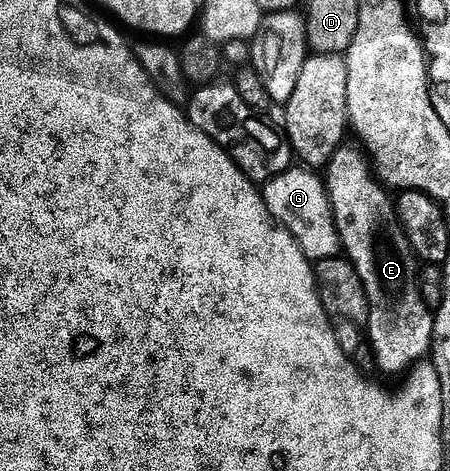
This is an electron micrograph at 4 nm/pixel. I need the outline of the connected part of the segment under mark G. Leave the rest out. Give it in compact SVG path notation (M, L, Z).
M291 167L283 175L264 182L263 196L269 213L297 240L297 245L310 261L316 263L342 252L341 236L335 223L326 182L311 168Z

